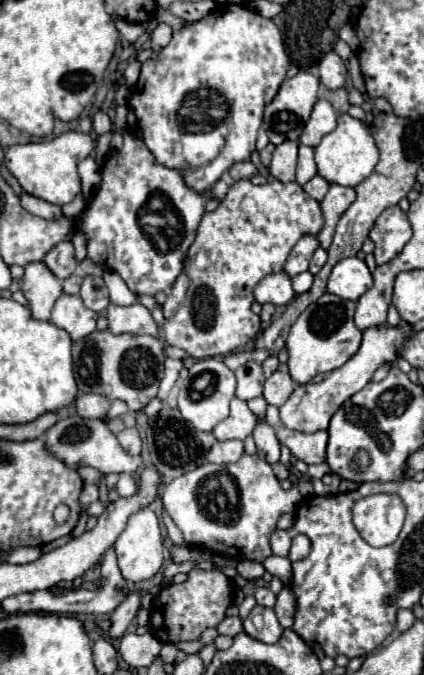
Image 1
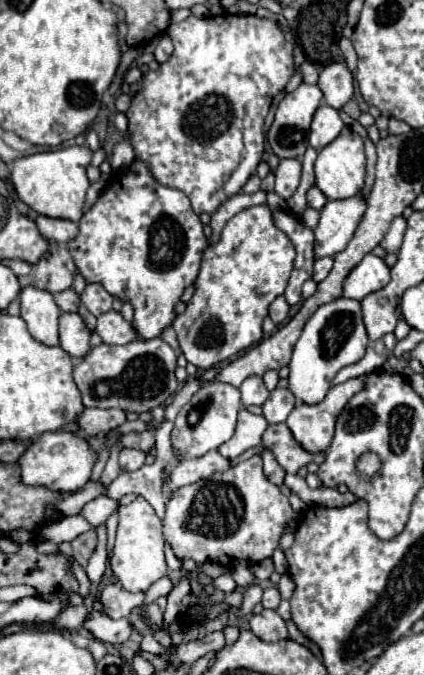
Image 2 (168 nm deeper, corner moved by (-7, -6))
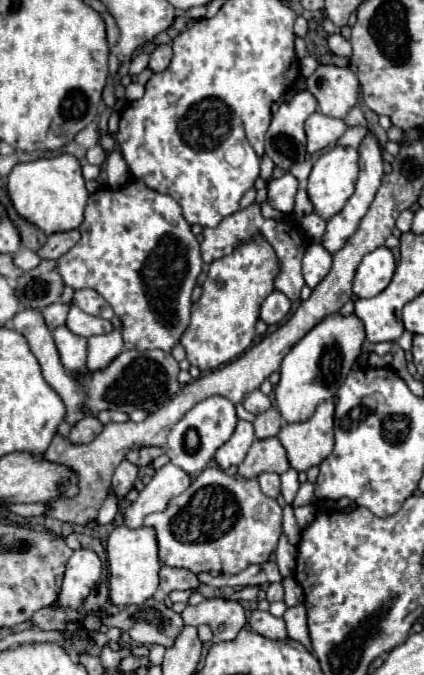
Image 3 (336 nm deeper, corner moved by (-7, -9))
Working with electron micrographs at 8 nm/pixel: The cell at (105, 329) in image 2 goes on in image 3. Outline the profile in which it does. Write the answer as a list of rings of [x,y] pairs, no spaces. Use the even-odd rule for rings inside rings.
[[[71,304],[69,306],[69,316],[67,316],[67,322],[65,326],[77,334],[77,336],[83,336],[83,338],[91,338],[95,334],[107,334],[113,330],[111,322],[109,320],[103,320],[103,318],[97,318],[97,316],[89,316],[85,314],[79,306]]]

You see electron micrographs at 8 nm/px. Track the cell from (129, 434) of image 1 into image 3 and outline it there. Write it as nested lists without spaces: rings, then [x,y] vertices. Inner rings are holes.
[[[123,460],[117,466],[117,470],[113,474],[113,492],[117,498],[125,498],[129,494],[129,490],[133,488],[133,484],[137,480],[137,474],[139,474],[137,466],[133,466],[129,460]]]

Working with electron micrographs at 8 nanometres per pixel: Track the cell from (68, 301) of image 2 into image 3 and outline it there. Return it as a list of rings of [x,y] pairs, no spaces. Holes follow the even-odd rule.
[[[63,302],[49,304],[45,310],[41,310],[41,314],[43,314],[43,320],[45,320],[45,324],[47,324],[47,328],[49,328],[49,330],[55,330],[57,326],[65,324],[67,312],[69,312],[69,306],[65,306]]]

